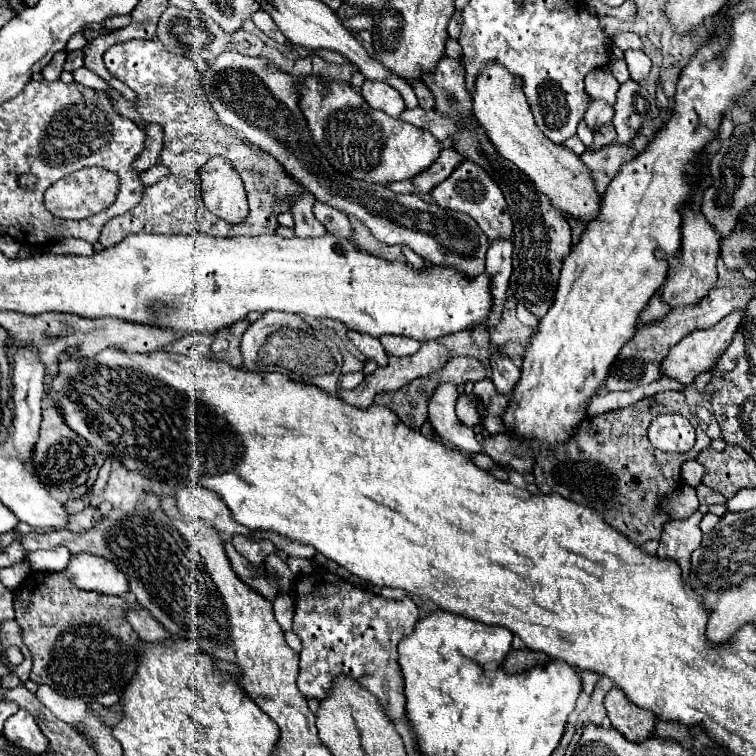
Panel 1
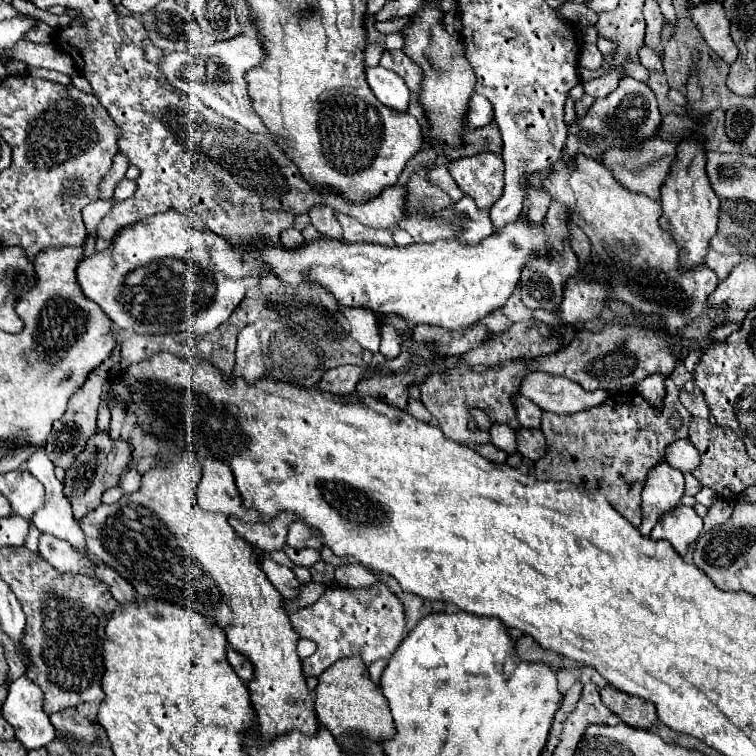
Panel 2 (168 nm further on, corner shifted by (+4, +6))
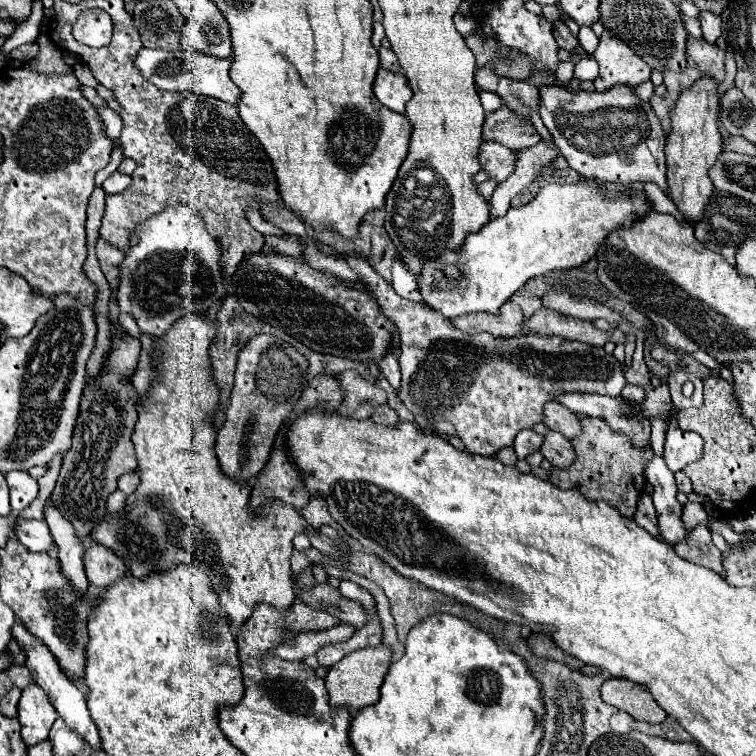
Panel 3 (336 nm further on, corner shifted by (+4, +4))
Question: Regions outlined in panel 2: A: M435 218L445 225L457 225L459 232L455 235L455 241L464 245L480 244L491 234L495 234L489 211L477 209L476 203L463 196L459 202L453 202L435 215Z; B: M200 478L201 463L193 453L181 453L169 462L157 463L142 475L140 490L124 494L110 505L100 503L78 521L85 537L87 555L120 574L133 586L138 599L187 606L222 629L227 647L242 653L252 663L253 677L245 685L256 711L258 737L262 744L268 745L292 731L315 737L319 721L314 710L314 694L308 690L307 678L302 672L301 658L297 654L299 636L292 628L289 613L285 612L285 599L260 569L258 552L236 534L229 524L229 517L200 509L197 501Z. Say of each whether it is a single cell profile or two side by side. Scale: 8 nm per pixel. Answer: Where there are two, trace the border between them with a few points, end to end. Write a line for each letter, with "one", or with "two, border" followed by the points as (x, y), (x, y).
A: one
B: one

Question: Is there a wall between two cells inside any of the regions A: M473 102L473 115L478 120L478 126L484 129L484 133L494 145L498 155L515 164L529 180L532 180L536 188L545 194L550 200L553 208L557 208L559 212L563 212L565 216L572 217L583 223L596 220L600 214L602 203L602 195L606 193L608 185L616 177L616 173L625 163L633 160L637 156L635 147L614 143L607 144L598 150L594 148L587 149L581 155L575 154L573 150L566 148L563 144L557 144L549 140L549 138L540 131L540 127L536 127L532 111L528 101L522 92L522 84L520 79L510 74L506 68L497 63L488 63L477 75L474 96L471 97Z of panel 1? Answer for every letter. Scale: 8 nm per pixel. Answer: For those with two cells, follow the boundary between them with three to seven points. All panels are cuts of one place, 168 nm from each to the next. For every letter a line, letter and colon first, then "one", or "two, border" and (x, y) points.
A: two, border (580, 155), (580, 159), (590, 170), (595, 183), (595, 189), (601, 195)

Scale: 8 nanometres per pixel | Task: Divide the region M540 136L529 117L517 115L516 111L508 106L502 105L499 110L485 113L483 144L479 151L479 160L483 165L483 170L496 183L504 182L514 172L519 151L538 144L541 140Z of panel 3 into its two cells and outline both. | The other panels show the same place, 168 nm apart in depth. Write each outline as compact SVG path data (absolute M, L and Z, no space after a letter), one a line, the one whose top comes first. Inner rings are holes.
M502 105L499 110L485 113L483 141L496 140L508 148L523 150L541 140L529 117L517 115L515 110Z
M496 140L483 141L479 151L479 160L483 170L487 172L496 183L504 182L516 167L519 150L508 148Z

